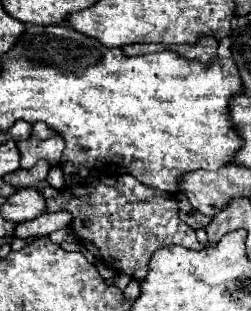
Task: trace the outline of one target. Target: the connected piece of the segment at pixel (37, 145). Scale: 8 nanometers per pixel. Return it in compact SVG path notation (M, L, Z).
M52 136L48 140L28 138L28 140L22 140L18 148L22 158L26 158L26 168L32 168L38 160L48 160L50 164L58 166L62 150L64 150L64 140L60 136Z

